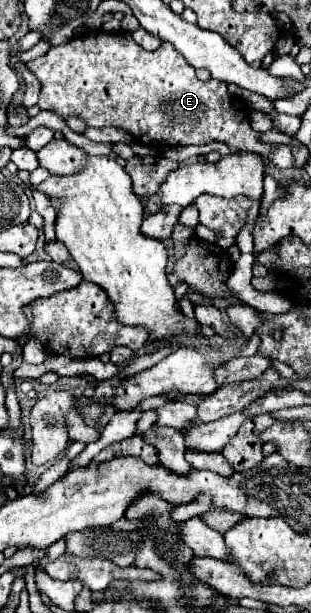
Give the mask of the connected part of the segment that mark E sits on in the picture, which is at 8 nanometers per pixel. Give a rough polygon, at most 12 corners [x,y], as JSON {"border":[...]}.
{"border":[[131,33],[27,63],[39,107],[147,145],[225,143],[295,165],[227,83]]}

